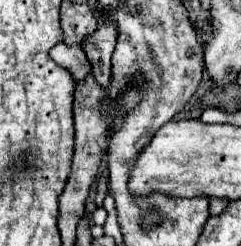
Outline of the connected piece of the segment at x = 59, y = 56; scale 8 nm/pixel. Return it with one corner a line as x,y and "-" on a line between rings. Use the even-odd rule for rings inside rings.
57,44
55,48
51,48
51,58
65,68
85,68
85,64
89,64
85,52
81,46
77,44

